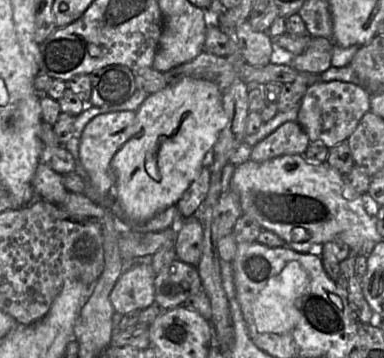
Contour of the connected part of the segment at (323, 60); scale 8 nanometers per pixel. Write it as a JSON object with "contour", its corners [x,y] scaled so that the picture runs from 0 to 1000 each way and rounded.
{"contour":[[[815,103],[797,140],[768,154],[755,184],[781,201],[831,209],[862,184],[867,117],[846,103]]]}

